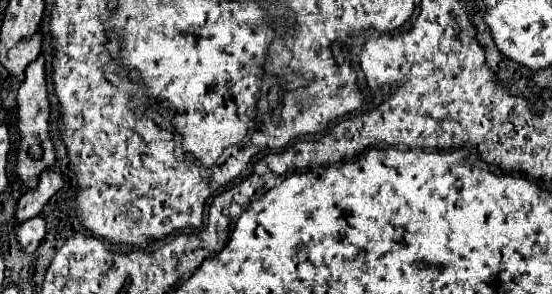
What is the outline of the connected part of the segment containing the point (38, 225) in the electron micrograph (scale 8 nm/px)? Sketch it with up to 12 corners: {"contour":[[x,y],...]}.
{"contour":[[42,216],[18,226],[16,240],[24,252],[38,248],[46,222]]}

